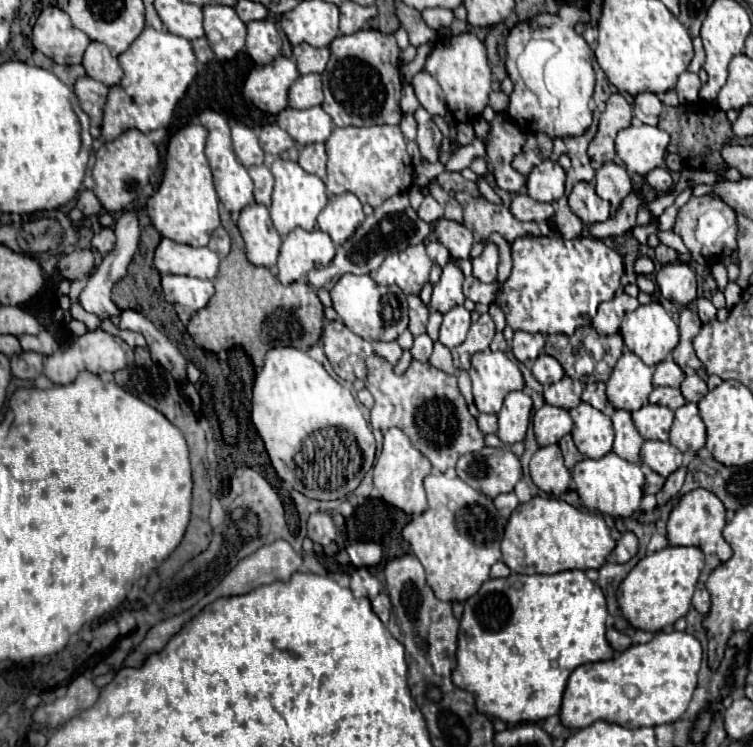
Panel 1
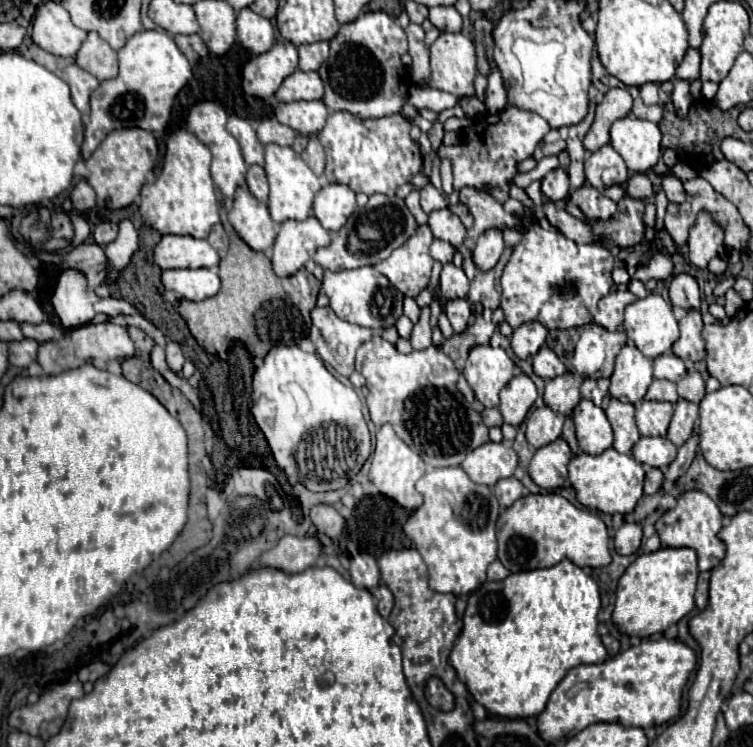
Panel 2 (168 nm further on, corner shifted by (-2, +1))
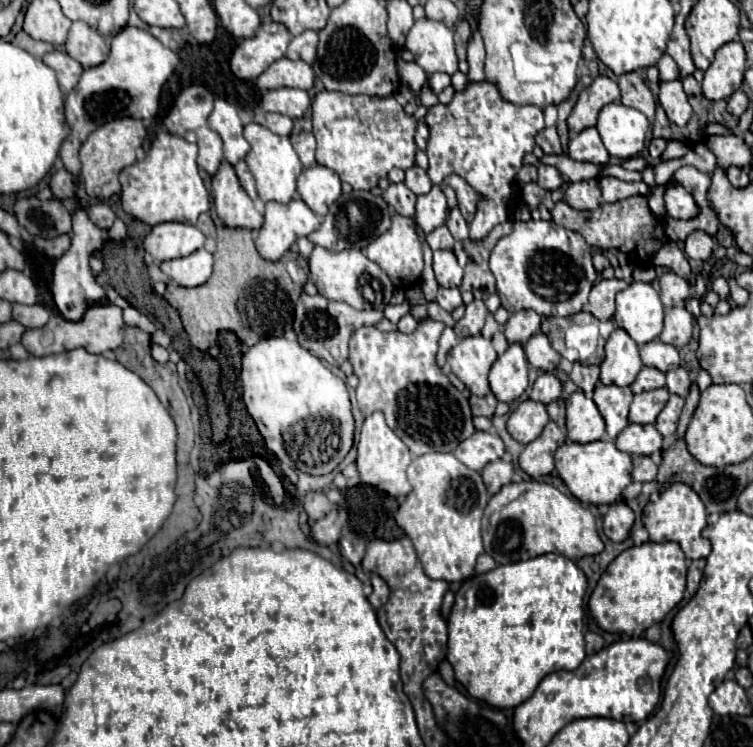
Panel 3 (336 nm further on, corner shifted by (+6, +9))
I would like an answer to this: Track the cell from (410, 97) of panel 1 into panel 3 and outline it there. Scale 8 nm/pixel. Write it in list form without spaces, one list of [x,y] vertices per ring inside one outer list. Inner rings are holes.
[[[432,74],[432,76],[428,76],[428,84],[430,84],[430,88],[438,94],[438,92],[442,92],[446,86],[450,86],[450,76],[448,76],[448,74]]]

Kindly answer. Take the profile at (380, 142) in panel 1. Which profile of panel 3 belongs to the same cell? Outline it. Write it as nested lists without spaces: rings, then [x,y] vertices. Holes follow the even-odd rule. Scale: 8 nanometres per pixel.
[[[322,90],[312,100],[312,126],[316,136],[316,160],[322,166],[332,168],[342,182],[348,182],[354,190],[370,190],[378,184],[380,178],[384,178],[392,168],[410,168],[414,166],[414,154],[416,154],[416,126],[418,118],[408,116],[404,108],[394,100],[394,96],[388,98],[372,98],[368,94],[340,94]]]

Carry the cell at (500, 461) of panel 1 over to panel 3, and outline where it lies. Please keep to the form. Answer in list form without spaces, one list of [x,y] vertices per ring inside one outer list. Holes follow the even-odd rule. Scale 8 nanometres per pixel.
[[[495,427],[493,433],[476,430],[454,450],[454,456],[472,470],[482,470],[488,462],[502,458],[502,454],[504,454],[504,442],[500,440]]]

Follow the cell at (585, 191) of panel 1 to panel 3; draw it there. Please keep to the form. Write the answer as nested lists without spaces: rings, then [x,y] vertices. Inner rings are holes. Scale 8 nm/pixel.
[[[580,180],[574,184],[568,184],[564,200],[576,208],[576,210],[594,210],[600,206],[600,186],[598,180]]]

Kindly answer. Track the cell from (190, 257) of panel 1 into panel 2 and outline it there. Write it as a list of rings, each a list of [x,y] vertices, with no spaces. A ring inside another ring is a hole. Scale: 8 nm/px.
[[[162,236],[154,248],[154,262],[162,270],[170,268],[214,268],[220,262],[218,252],[192,236]]]

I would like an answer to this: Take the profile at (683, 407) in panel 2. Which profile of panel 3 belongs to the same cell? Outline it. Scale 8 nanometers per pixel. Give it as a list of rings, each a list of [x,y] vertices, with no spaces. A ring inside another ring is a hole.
[[[672,394],[670,400],[666,402],[664,410],[658,414],[656,418],[656,430],[664,436],[664,438],[670,438],[674,432],[676,432],[676,426],[678,426],[678,416],[680,416],[680,410],[684,406],[684,398]]]

